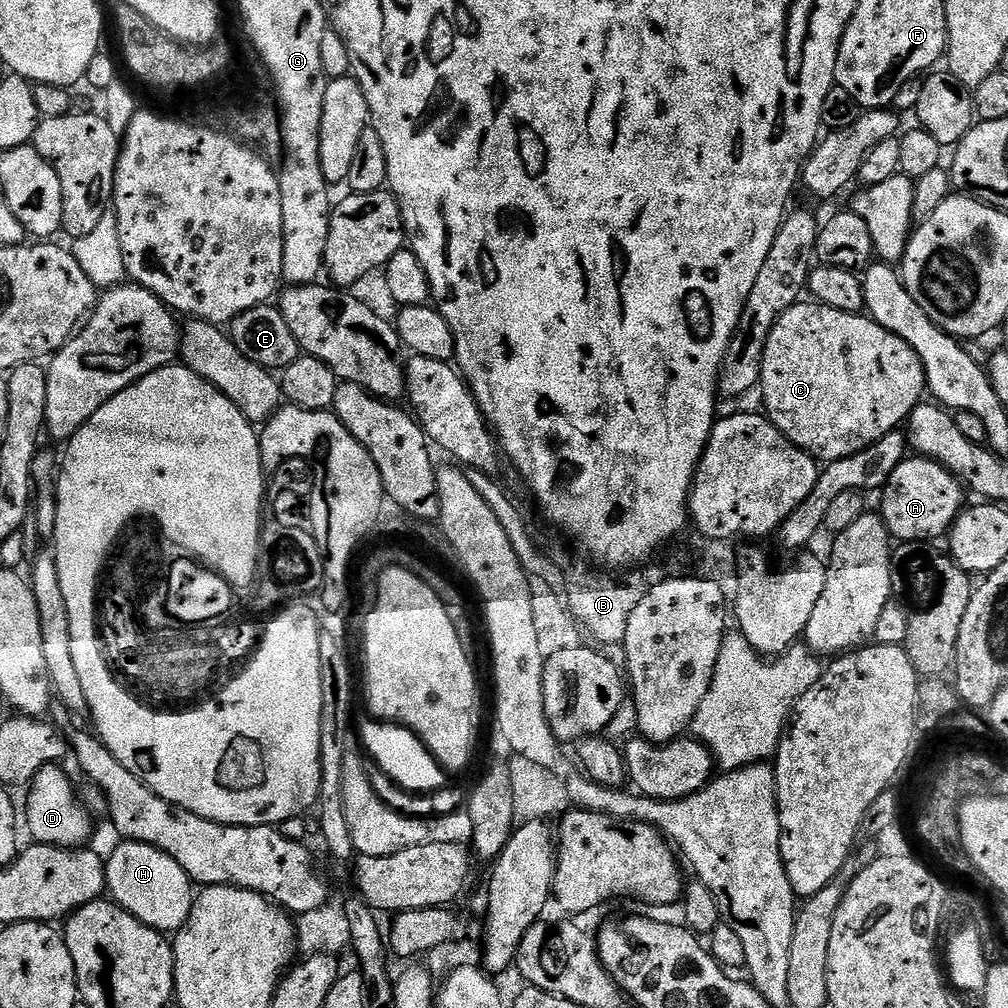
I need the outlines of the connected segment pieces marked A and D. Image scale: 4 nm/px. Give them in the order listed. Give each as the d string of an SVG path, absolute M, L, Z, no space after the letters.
M916 454L911 458L906 458L890 474L890 478L884 483L882 489L884 497L880 500L879 515L884 517L884 525L888 527L888 535L900 542L932 542L935 536L940 536L951 529L952 523L960 515L965 507L966 489L963 484L957 480L954 473L943 468L938 462L925 460L923 456Z
M47 764L28 785L26 824L35 843L59 848L83 847L92 834L93 817L80 801L78 792L60 764Z

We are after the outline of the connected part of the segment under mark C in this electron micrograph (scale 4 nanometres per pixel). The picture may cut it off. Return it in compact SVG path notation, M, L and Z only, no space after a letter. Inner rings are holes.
M801 302L795 304L790 310L786 310L786 314L782 314L782 318L778 318L778 322L774 322L774 330L770 330L770 338L766 338L766 350L762 358L762 374L760 375L758 392L764 395L765 409L763 408L763 411L771 420L772 425L786 439L792 440L802 451L810 453L817 461L831 462L850 458L850 454L858 454L858 450L866 450L866 446L878 442L878 438L897 431L912 415L912 411L925 399L926 385L924 383L924 367L918 354L914 354L912 347L906 342L902 342L902 338L898 338L898 334L878 326L878 322L873 320L871 316L859 312L834 310L825 304Z

